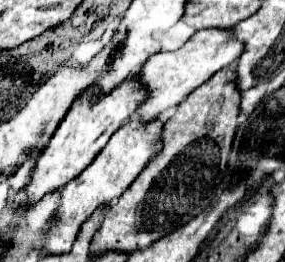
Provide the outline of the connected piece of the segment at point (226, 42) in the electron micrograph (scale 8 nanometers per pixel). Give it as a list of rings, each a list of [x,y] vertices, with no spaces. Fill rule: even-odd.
[[[233,27],[231,29],[201,29],[197,31],[183,47],[175,51],[159,51],[155,57],[149,57],[141,67],[141,81],[149,89],[147,101],[135,111],[133,117],[139,117],[141,121],[151,121],[157,115],[173,109],[191,93],[191,89],[197,89],[197,85],[203,85],[207,77],[217,73],[219,69],[235,63],[235,57],[243,51],[243,45],[235,41]]]

